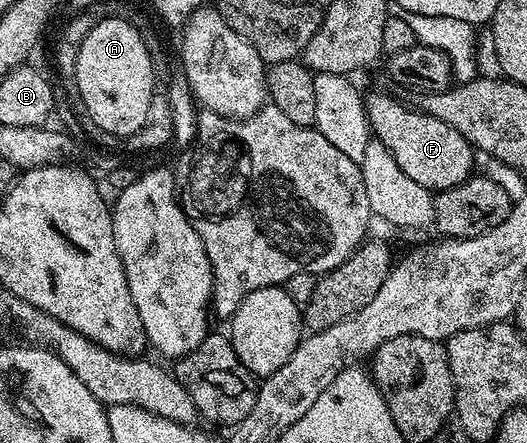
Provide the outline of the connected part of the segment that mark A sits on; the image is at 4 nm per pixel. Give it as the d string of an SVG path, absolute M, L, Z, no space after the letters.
M130 18L107 19L94 25L93 29L81 41L81 49L77 55L76 83L81 91L81 98L85 101L88 116L100 126L105 133L118 137L126 137L137 133L141 125L149 117L149 101L157 90L157 76L150 61L148 40L131 24Z

